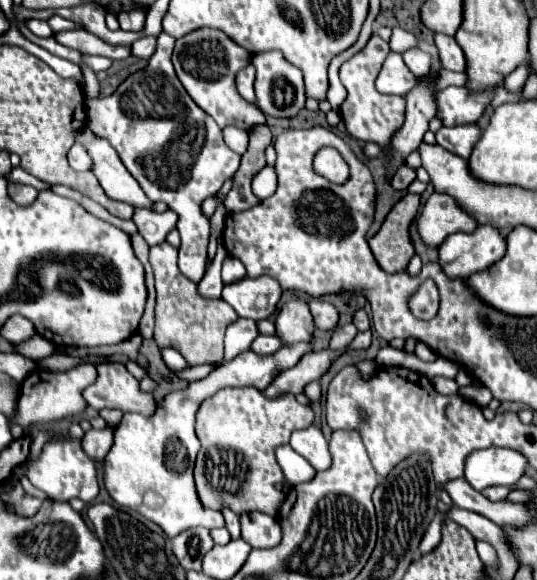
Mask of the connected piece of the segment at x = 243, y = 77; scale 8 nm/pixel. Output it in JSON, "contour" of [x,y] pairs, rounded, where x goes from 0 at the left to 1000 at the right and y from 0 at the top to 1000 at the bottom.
{"contour":[[[462,110],[454,121],[443,124],[439,152],[443,152],[447,166],[458,176],[477,176],[477,166],[473,166],[473,117],[469,117],[469,110]]]}

